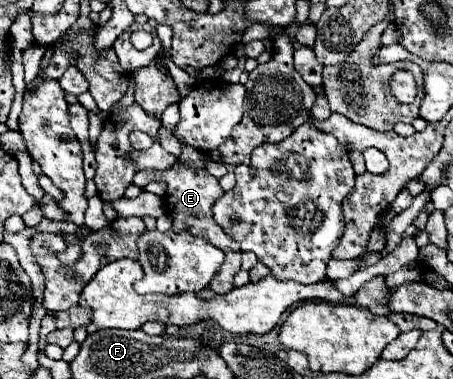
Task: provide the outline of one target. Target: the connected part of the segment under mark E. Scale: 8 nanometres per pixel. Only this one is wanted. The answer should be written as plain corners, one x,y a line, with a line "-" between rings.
176,162
170,170
164,170
164,172
140,170
140,172
134,176
134,184
140,186
140,188
146,186
148,182
152,182
152,180
164,180
164,182
168,184
168,192
166,192
166,196
164,196
164,202
166,202
168,212
174,216
174,226
172,226
172,230
186,230
186,228
188,228
194,236
204,236
204,238
208,238
216,248
224,250
224,254
226,254
224,264
222,264
222,268
218,270
218,274
212,278
210,288
212,288
216,294
226,294
230,288
234,288
232,276
240,270
240,264
242,264
240,254
242,254
242,250
240,250
238,242
234,242
234,240
214,222
214,218
212,218
212,204
214,204
214,202
222,196
222,192
224,192
224,190
220,188
218,180
216,180
206,168
194,170
194,168
182,166
180,162

